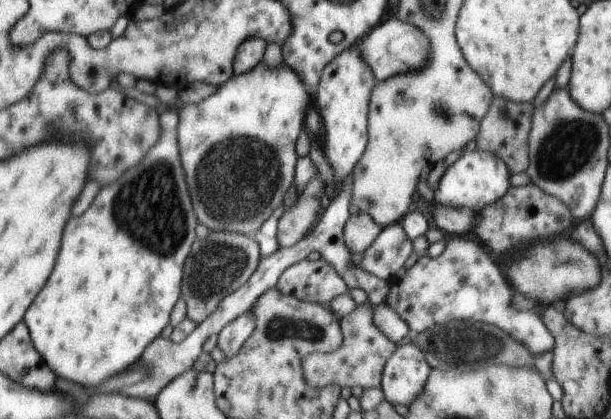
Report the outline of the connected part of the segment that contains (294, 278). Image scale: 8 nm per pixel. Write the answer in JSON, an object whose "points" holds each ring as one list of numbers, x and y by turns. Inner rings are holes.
{"points":[[322,256,318,260,304,259,290,266,282,273,276,287,285,295,320,305,348,292,345,280]]}

